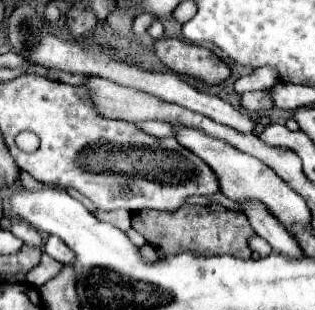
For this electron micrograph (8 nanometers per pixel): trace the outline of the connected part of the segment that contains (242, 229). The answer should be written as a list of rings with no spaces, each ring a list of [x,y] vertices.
[[[223,205],[213,207],[179,207],[173,213],[165,211],[137,211],[131,217],[131,227],[139,231],[149,245],[161,251],[161,257],[171,257],[183,251],[191,251],[201,257],[213,257],[213,255],[233,255],[239,259],[251,257],[249,239],[255,233],[249,233],[251,225],[241,211],[225,209]]]

